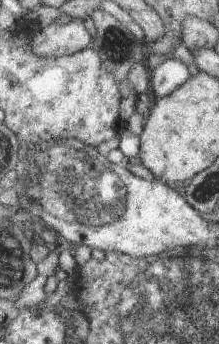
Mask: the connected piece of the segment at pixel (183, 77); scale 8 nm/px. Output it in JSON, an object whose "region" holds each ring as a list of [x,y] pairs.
{"region":[[[166,60],[151,71],[151,90],[155,99],[171,95],[189,78],[189,69],[180,60]]]}

